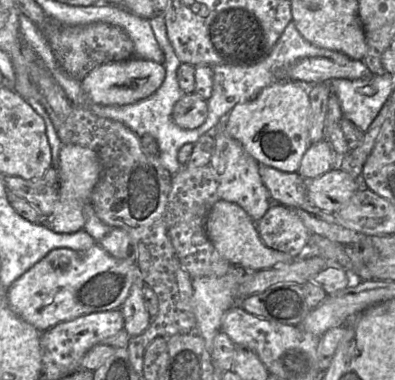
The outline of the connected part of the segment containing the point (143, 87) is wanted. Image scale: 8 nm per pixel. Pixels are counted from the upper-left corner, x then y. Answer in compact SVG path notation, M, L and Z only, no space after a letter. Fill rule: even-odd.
M129 58L99 65L81 79L81 85L89 100L101 105L126 105L153 94L163 83L166 69L156 61Z

